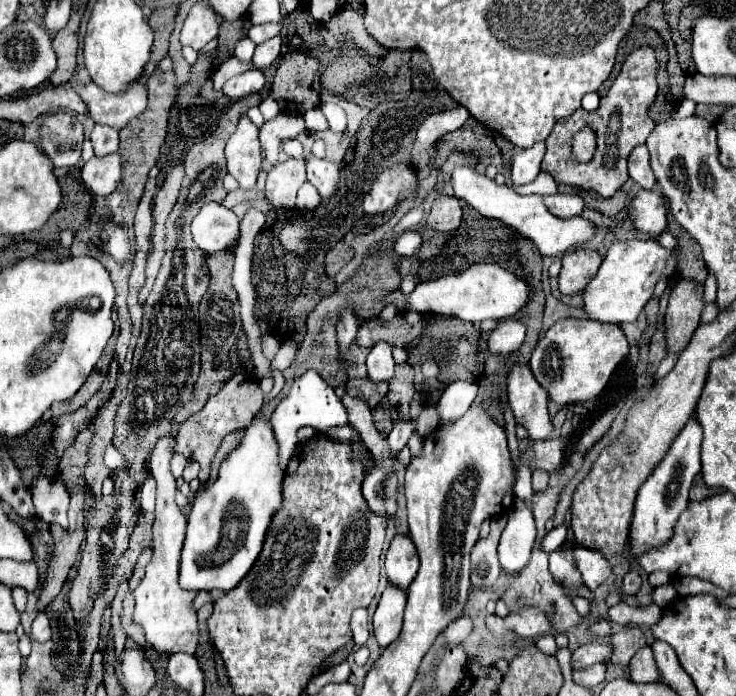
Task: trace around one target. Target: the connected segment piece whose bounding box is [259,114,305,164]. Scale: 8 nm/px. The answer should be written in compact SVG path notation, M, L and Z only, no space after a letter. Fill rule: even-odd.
M279 114L275 120L265 122L259 130L259 142L265 154L265 160L275 164L279 156L279 146L289 138L295 138L303 130L305 130L305 124L299 114Z

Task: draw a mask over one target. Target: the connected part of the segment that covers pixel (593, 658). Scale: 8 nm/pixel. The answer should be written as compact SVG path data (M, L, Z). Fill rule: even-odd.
M591 642L591 644L585 644L581 648L577 648L571 656L571 670L581 670L585 666L591 666L595 662L603 662L603 660L609 660L613 652L613 646L607 646L603 642Z

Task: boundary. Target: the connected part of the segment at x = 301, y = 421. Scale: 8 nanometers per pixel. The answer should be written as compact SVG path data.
M313 370L305 372L301 378L297 378L297 382L293 384L289 396L283 398L277 404L277 408L271 416L273 434L275 434L275 440L277 440L277 446L279 446L279 466L285 470L289 458L293 456L293 450L297 448L295 432L301 426L311 426L317 432L327 432L329 428L345 426L345 424L347 424L347 410L345 410L343 402L337 398L335 390L331 386L327 386L317 372L313 372Z

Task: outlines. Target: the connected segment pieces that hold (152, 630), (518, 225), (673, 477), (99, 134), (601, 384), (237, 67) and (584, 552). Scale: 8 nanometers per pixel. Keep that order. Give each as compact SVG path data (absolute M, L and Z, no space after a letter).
M165 436L165 438L161 438L159 442L165 442L165 444L155 446L153 456L151 456L151 462L149 462L151 474L153 474L153 478L157 480L157 508L155 508L155 524L153 524L153 560L147 564L145 578L143 578L141 584L135 588L135 600L137 600L137 604L135 604L135 622L143 626L145 638L147 638L147 646L153 646L155 650L167 652L167 654L171 654L171 652L195 654L199 638L197 614L195 614L195 610L191 608L191 600L193 600L195 592L187 592L187 590L179 588L179 584L177 584L177 566L179 566L181 546L183 546L183 540L185 540L185 526L187 526L187 520L185 520L185 516L181 514L179 506L175 504L175 490L177 490L177 484L175 484L175 478L173 478L171 472L169 472L169 460L171 460L171 456L173 456L173 450L171 450L173 436Z
M471 166L455 168L451 176L451 184L455 188L457 198L467 200L467 204L471 204L479 214L487 218L497 218L507 226L515 228L521 236L531 240L543 256L565 254L571 248L587 244L597 234L597 226L591 220L585 220L583 216L559 218L545 208L541 196L519 196L511 186L497 186L491 178L477 174Z
M695 416L689 418L689 422L683 426L683 430L675 436L671 442L665 458L655 466L655 470L649 474L649 478L641 484L635 500L635 514L631 522L629 532L629 544L633 548L633 554L639 554L651 546L661 546L665 540L671 538L671 528L677 522L681 510L685 510L689 502L689 488L693 484L693 478L701 470L699 462L699 446L701 446L703 430Z
M97 124L91 132L91 142L93 142L93 150L97 156L107 156L111 152L117 152L119 148L119 132L109 128L109 126L101 126Z
M561 318L537 342L529 364L537 382L549 392L549 398L557 404L569 404L595 398L607 386L613 370L627 354L629 354L629 344L623 330L617 324L603 324L589 318Z
M229 58L229 60L225 60L225 62L215 70L215 74L213 74L215 90L221 90L223 82L227 82L231 76L235 76L235 74L239 74L239 72L245 72L245 70L247 70L247 66L241 64L237 58Z
M577 546L577 568L583 574L583 582L589 590L595 590L601 582L613 576L613 564L601 556L599 550Z

